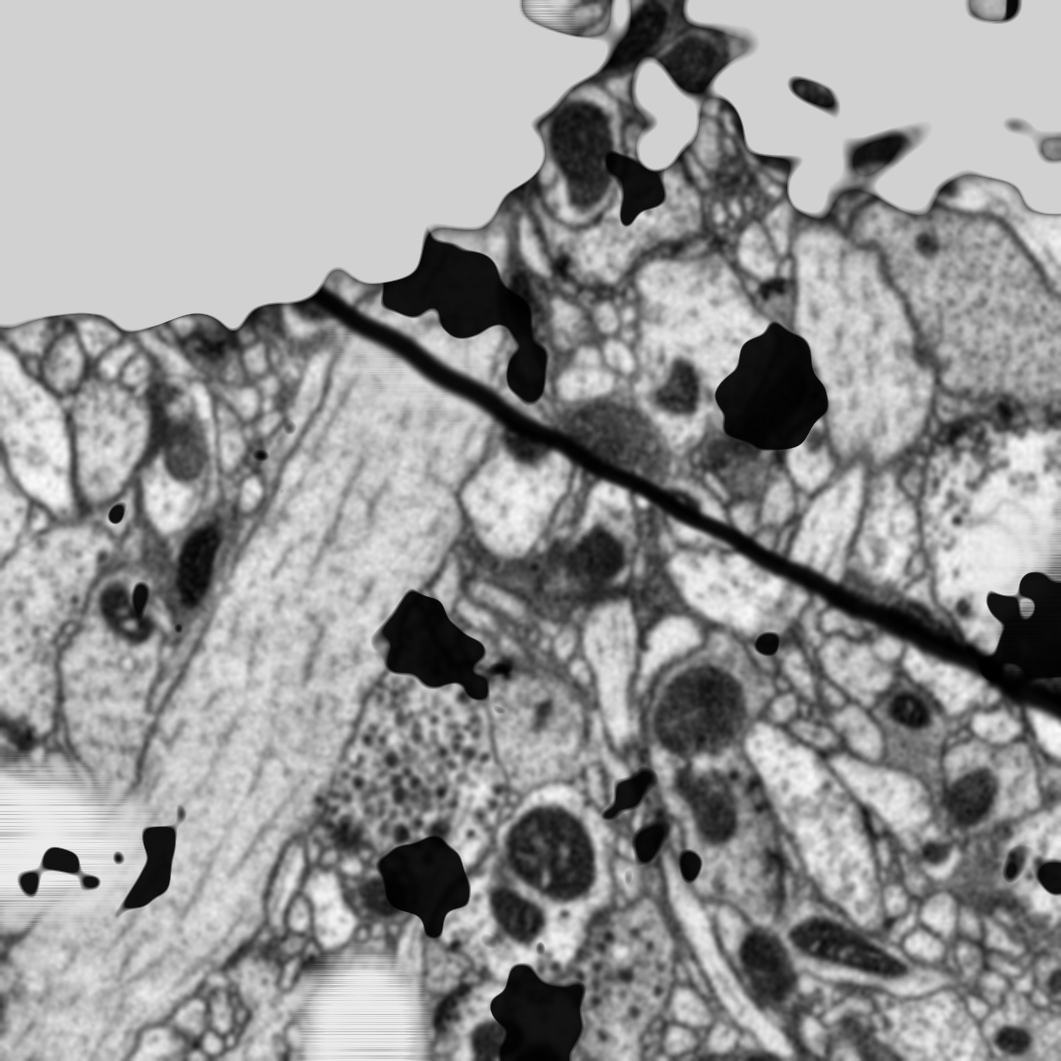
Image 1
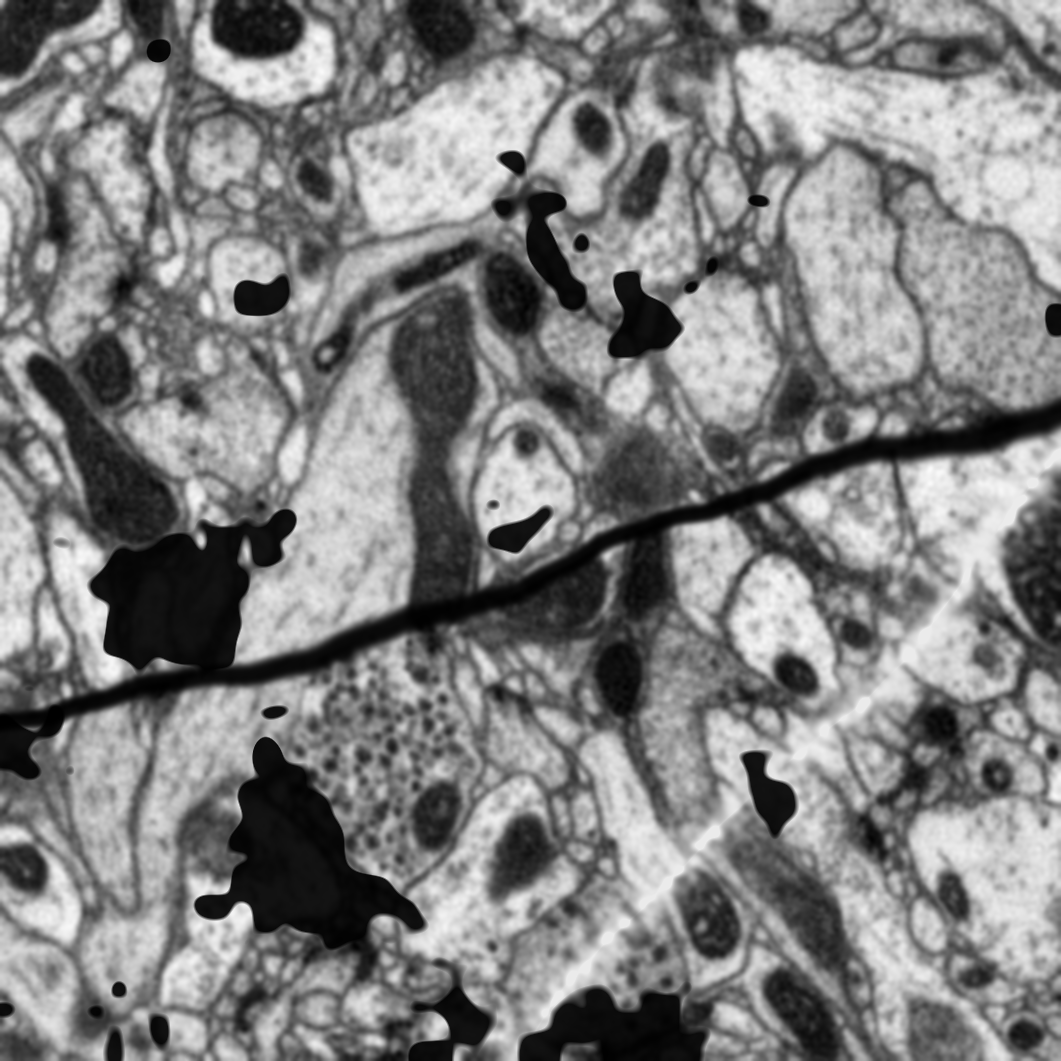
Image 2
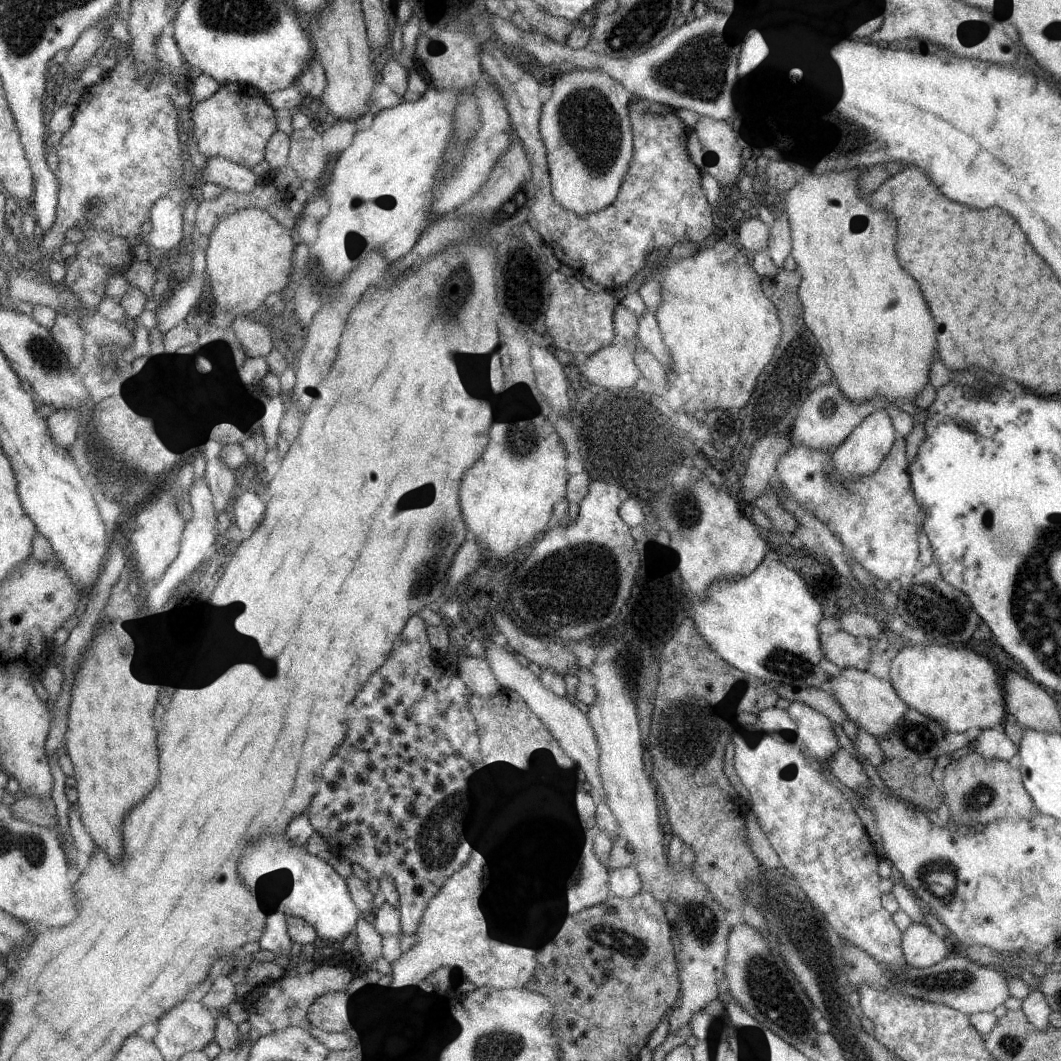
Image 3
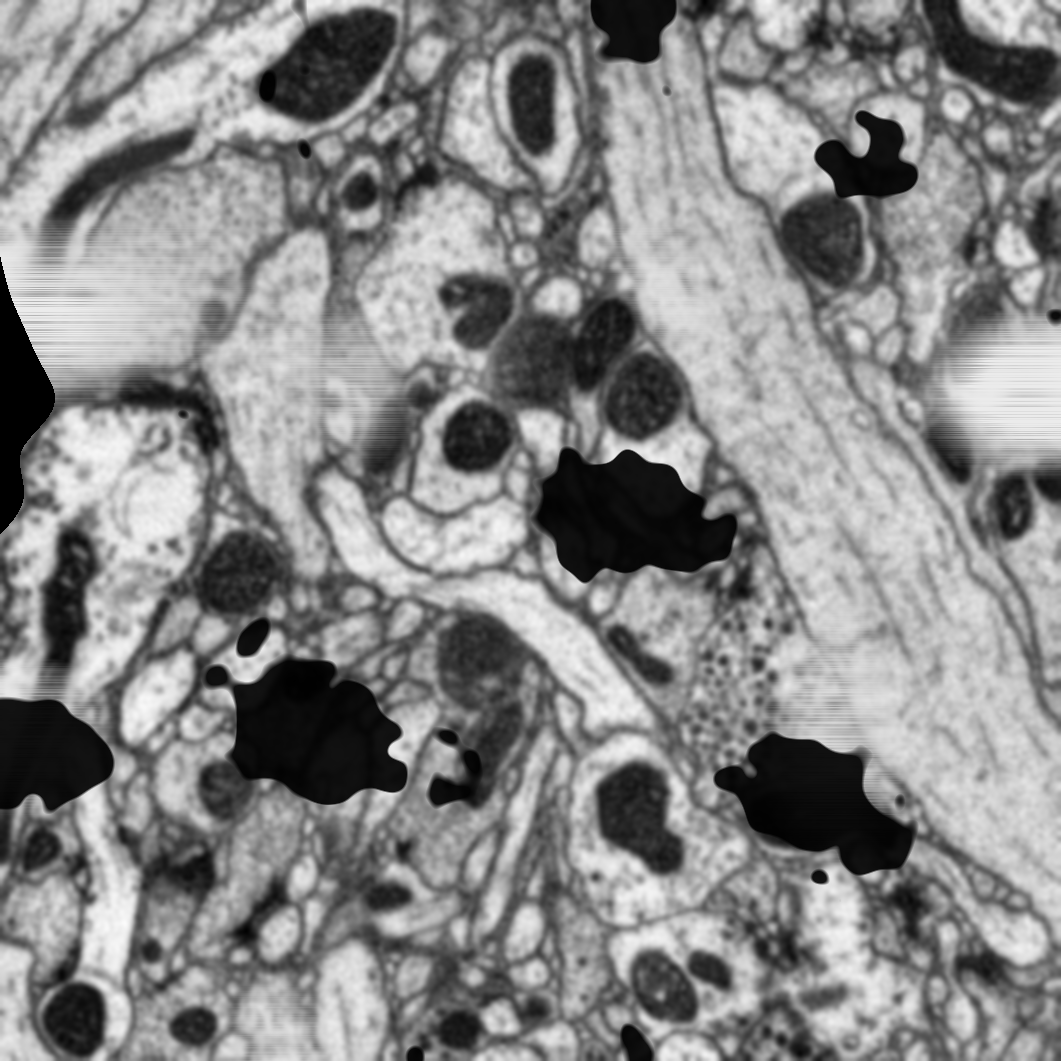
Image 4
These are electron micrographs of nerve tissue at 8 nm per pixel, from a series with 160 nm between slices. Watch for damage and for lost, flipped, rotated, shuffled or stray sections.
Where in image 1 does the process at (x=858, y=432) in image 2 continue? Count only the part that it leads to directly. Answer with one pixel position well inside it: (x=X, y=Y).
(x=809, y=460)

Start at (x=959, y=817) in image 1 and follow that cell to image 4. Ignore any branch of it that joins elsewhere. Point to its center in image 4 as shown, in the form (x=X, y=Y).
(x=206, y=787)

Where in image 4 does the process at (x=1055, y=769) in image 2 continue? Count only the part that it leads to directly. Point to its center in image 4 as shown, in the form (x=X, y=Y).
(x=166, y=684)

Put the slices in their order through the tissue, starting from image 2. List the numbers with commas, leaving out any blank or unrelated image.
2, 3, 1, 4

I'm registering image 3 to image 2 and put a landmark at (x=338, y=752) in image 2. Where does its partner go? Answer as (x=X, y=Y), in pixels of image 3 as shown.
(x=351, y=769)

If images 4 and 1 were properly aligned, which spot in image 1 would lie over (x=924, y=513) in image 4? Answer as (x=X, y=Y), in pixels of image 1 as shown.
(x=242, y=600)

